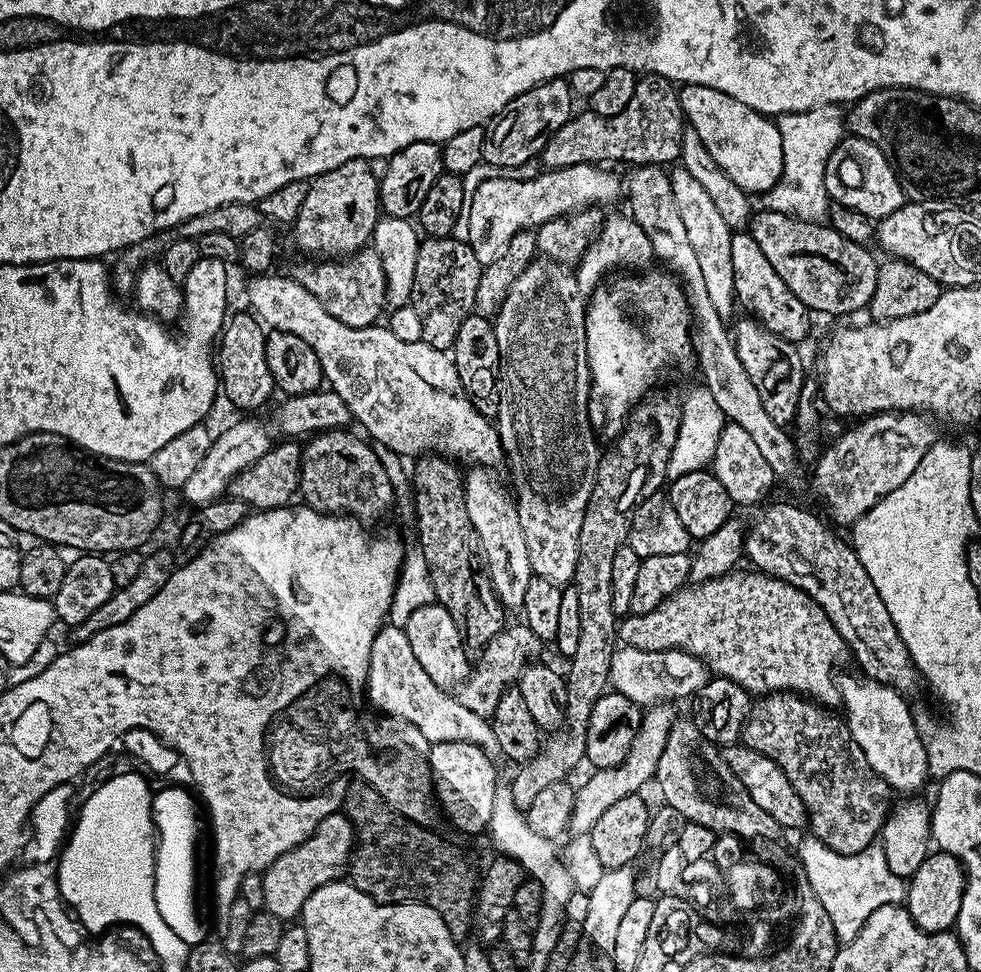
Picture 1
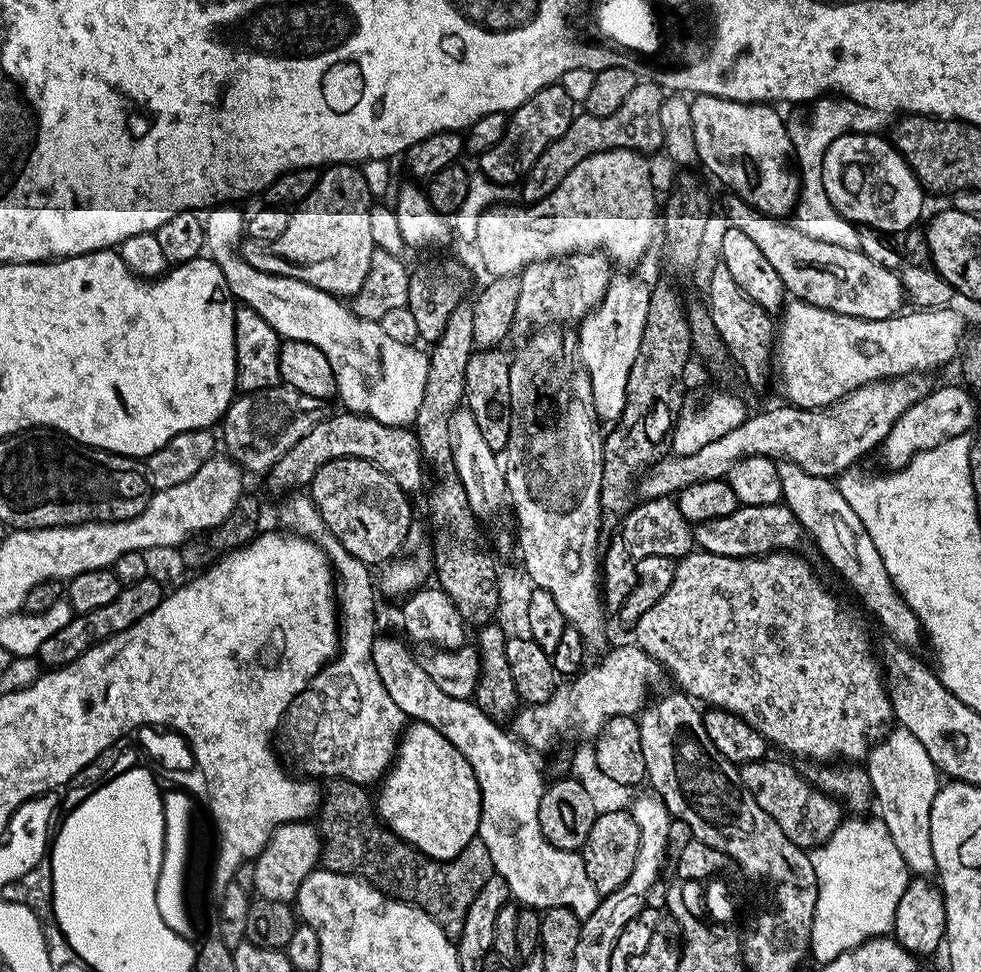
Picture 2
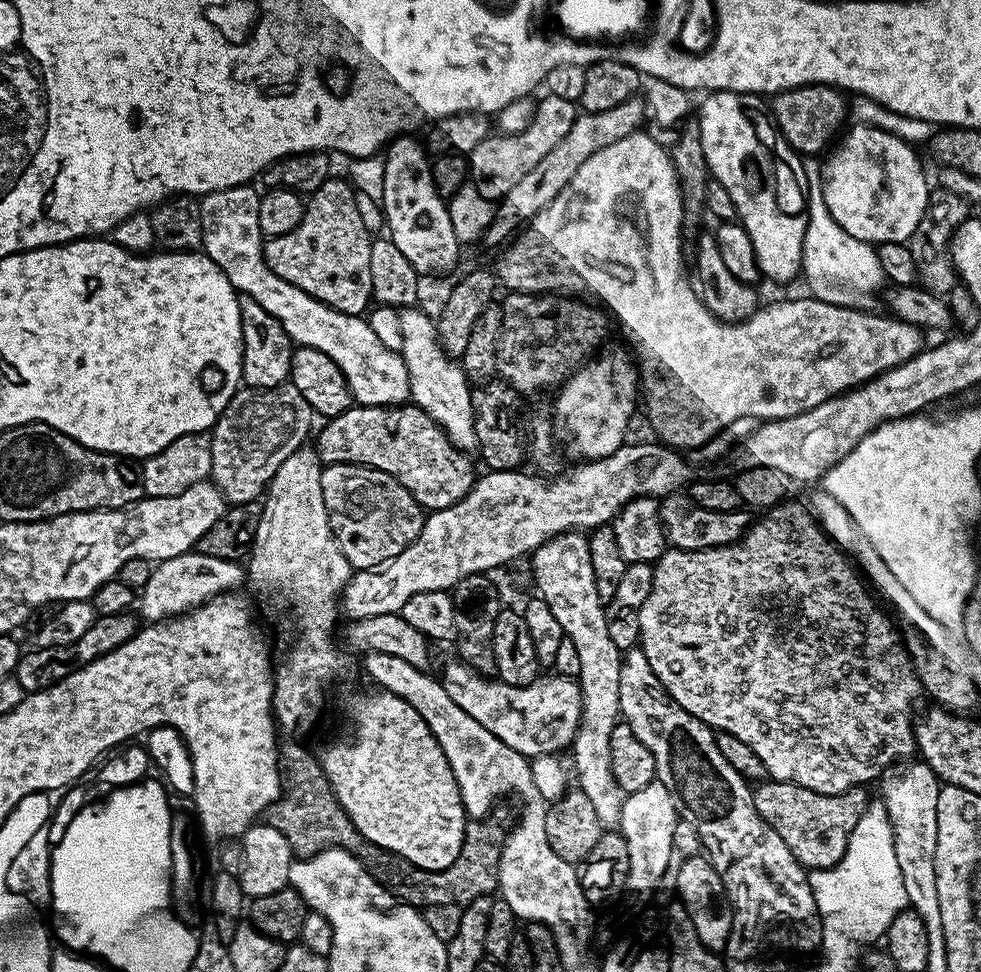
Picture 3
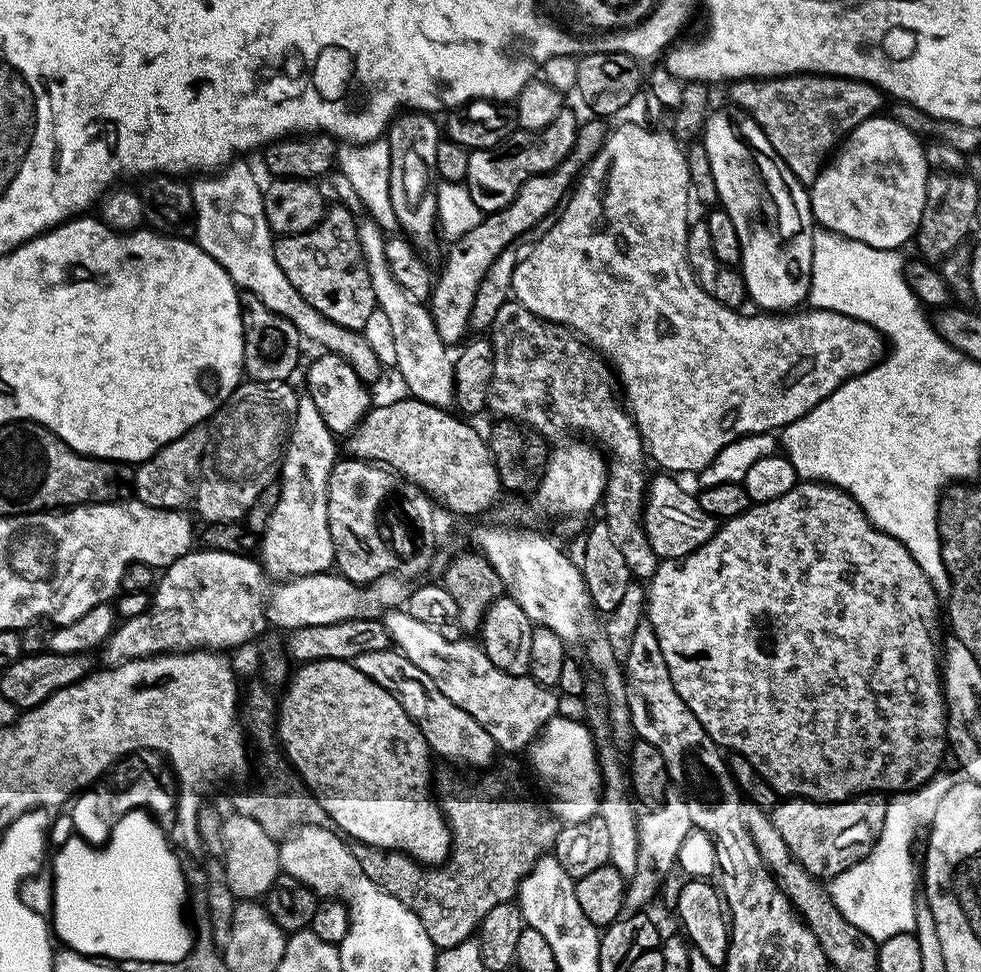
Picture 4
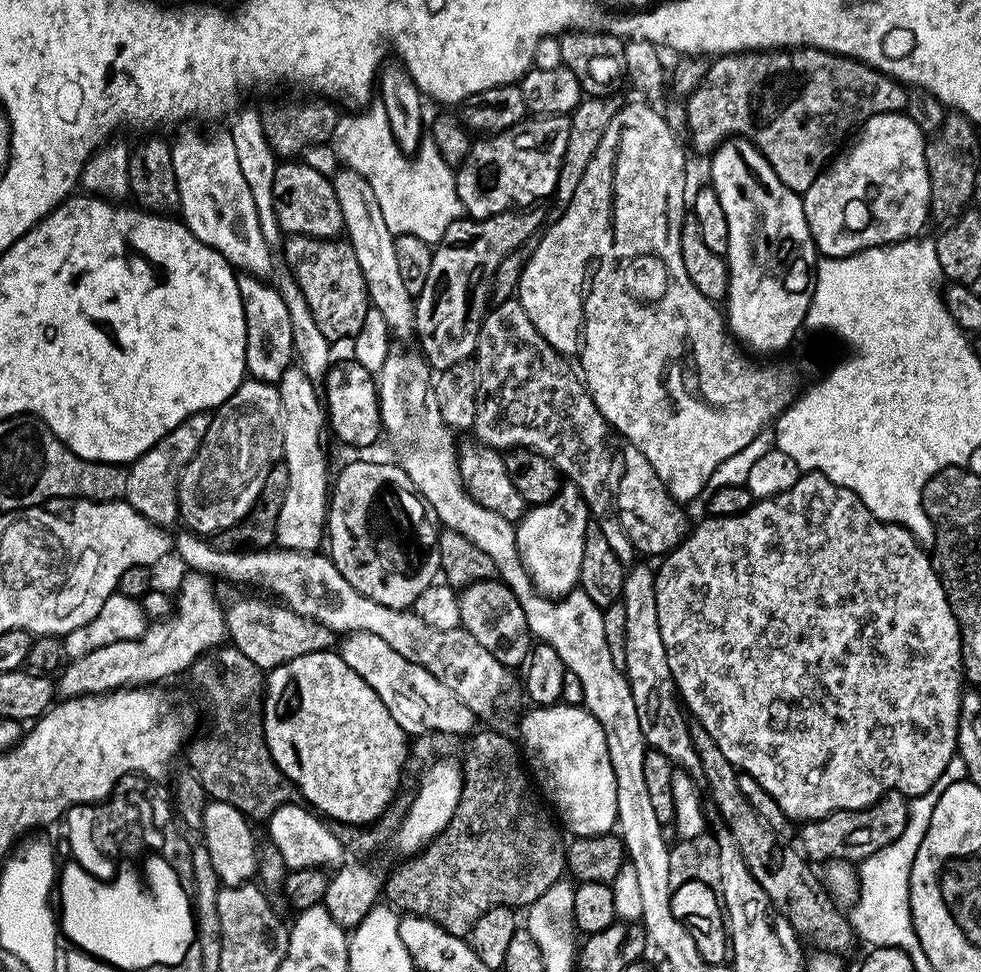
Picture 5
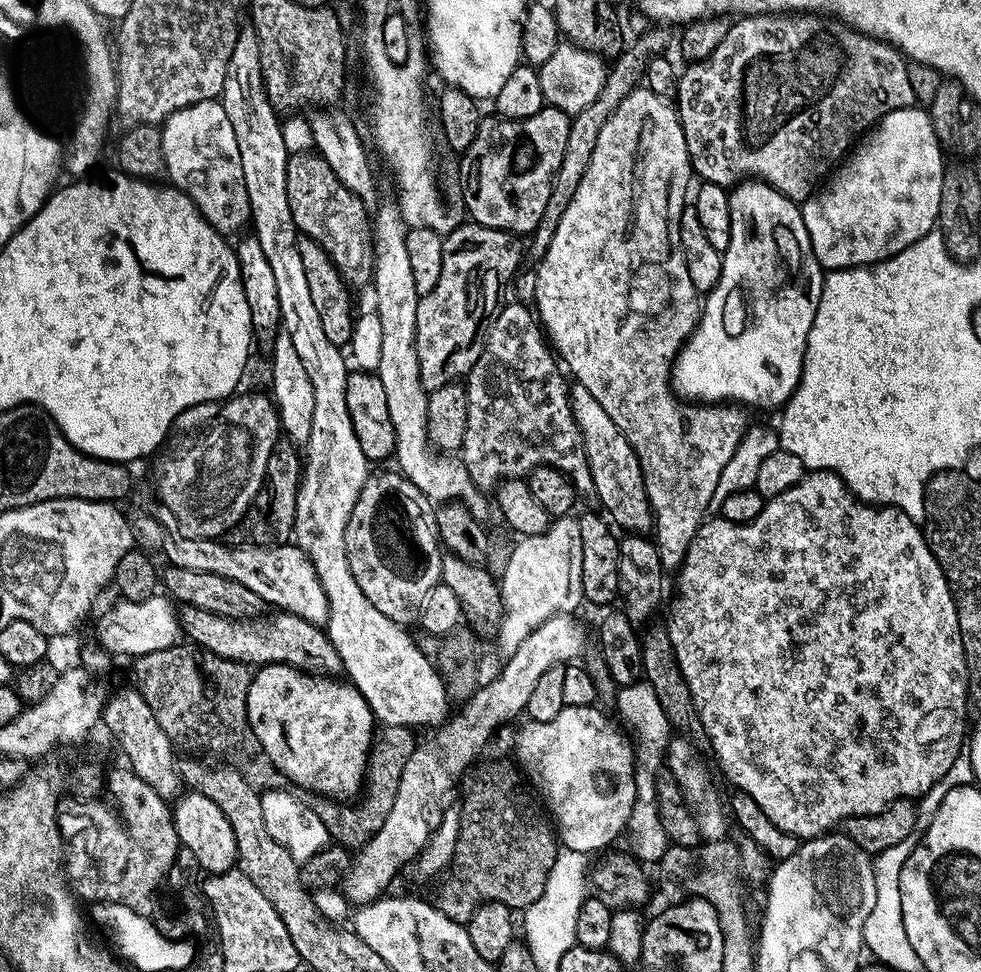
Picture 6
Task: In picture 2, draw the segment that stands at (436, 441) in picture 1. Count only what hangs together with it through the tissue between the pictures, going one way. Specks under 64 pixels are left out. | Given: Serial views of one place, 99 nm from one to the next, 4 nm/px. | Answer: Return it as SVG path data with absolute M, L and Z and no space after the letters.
M232 206L213 207L207 213L209 216L203 217L204 247L210 259L222 270L226 286L230 286L233 297L243 307L258 310L258 314L262 314L262 318L266 318L266 322L270 322L270 326L274 326L274 330L284 340L301 340L318 346L318 350L322 350L322 354L326 354L330 361L330 370L334 370L336 379L338 400L344 403L341 405L347 411L356 412L359 416L369 416L395 428L411 425L422 405L423 391L426 390L429 357L424 352L420 353L419 347L389 338L377 321L358 318L347 303L341 302L329 292L323 292L294 278L282 278L254 270L254 266L245 262L242 255L242 237L246 232L245 213L228 207Z

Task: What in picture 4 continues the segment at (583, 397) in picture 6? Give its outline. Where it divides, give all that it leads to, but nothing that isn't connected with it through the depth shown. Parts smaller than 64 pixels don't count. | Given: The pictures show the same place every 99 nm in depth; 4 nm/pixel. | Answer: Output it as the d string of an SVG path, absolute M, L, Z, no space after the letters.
M659 474L647 481L646 495L642 515L644 517L644 533L660 560L681 560L689 556L716 533L718 521L715 516L702 510L699 499L692 496L679 484L672 474Z

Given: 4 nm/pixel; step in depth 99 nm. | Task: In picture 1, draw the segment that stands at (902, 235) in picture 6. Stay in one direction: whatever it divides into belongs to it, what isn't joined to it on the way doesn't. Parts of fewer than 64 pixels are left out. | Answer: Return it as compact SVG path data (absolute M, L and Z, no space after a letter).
M849 135L832 151L826 162L824 181L829 197L835 203L867 216L873 222L894 214L894 210L898 210L906 202L904 187L884 151L874 146L874 142L866 142L857 136Z

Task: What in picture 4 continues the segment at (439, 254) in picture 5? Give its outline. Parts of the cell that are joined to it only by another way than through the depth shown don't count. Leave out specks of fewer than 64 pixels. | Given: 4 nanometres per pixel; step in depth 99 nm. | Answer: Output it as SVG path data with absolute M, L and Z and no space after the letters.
M588 118L588 121L585 119L576 132L576 141L570 154L559 166L549 172L531 176L505 208L487 213L474 230L467 231L466 234L462 234L460 238L447 245L448 257L445 258L440 272L438 268L438 275L435 277L430 297L430 311L434 318L434 326L444 344L459 345L469 335L468 319L471 307L474 304L479 283L485 278L491 263L498 258L498 254L502 253L502 250L515 245L519 236L526 235L535 224L542 223L544 219L547 221L561 207L562 201L569 189L573 187L574 181L583 173L603 146L606 135L604 124L605 121L600 118Z

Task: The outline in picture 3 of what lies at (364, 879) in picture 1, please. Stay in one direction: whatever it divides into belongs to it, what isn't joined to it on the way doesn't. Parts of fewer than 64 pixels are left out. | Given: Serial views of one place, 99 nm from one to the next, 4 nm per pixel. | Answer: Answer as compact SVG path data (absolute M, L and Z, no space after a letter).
M281 743L278 751L286 773L286 791L269 806L266 822L274 826L274 830L286 838L286 842L290 842L297 857L317 856L325 848L344 848L358 857L365 866L376 864L375 875L385 889L393 897L396 895L397 901L411 904L417 909L430 930L434 930L434 934L438 934L438 938L445 942L458 934L458 926L462 926L462 914L470 902L479 896L492 896L497 891L505 829L489 822L469 823L459 858L446 870L427 872L364 839L346 810L342 810L324 768L315 755L312 757L300 744Z

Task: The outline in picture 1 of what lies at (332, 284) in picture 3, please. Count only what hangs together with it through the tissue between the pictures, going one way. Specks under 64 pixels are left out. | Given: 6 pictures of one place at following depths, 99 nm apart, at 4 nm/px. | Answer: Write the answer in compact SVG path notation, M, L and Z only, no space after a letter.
M351 160L350 162L342 162L342 166L334 166L334 170L326 170L321 176L315 177L308 185L308 193L306 194L306 203L302 205L302 210L298 210L298 218L294 225L296 231L296 244L304 252L309 252L312 258L343 258L352 255L354 252L360 251L372 239L372 231L376 229L377 220L381 219L380 211L380 182L376 179L373 171L370 170L367 160Z

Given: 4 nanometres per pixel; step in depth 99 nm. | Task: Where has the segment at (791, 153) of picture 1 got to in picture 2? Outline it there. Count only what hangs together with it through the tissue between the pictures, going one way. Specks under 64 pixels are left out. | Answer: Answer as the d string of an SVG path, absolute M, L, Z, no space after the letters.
M839 94L819 97L811 108L812 113L805 120L787 121L794 159L800 173L800 194L794 209L795 226L798 230L802 230L802 234L810 234L810 238L818 238L822 242L834 242L834 246L859 248L860 233L857 225L847 220L845 216L841 216L840 211L830 202L830 198L826 198L826 186L822 186L822 162L834 138L844 136L847 132L879 133L880 127L886 120L885 113L862 106L848 96Z

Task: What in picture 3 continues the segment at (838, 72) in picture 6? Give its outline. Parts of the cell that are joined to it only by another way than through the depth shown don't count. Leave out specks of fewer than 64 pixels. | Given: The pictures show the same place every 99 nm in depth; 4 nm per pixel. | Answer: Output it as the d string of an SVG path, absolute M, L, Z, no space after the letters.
M803 84L801 88L775 93L771 97L770 116L784 141L801 157L812 158L824 147L827 149L833 143L832 135L845 127L844 115L850 112L850 104L844 99L845 93L833 85Z

